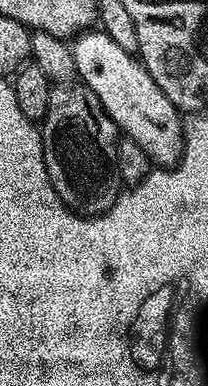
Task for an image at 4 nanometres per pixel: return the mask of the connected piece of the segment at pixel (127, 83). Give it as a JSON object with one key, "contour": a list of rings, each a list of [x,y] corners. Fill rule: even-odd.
{"contour":[[[92,28],[70,43],[78,81],[95,93],[101,100],[101,108],[113,120],[115,129],[131,138],[141,147],[159,168],[171,168],[183,155],[184,119],[157,88],[157,80],[149,76],[142,62],[134,54],[121,48],[102,29]]]}

